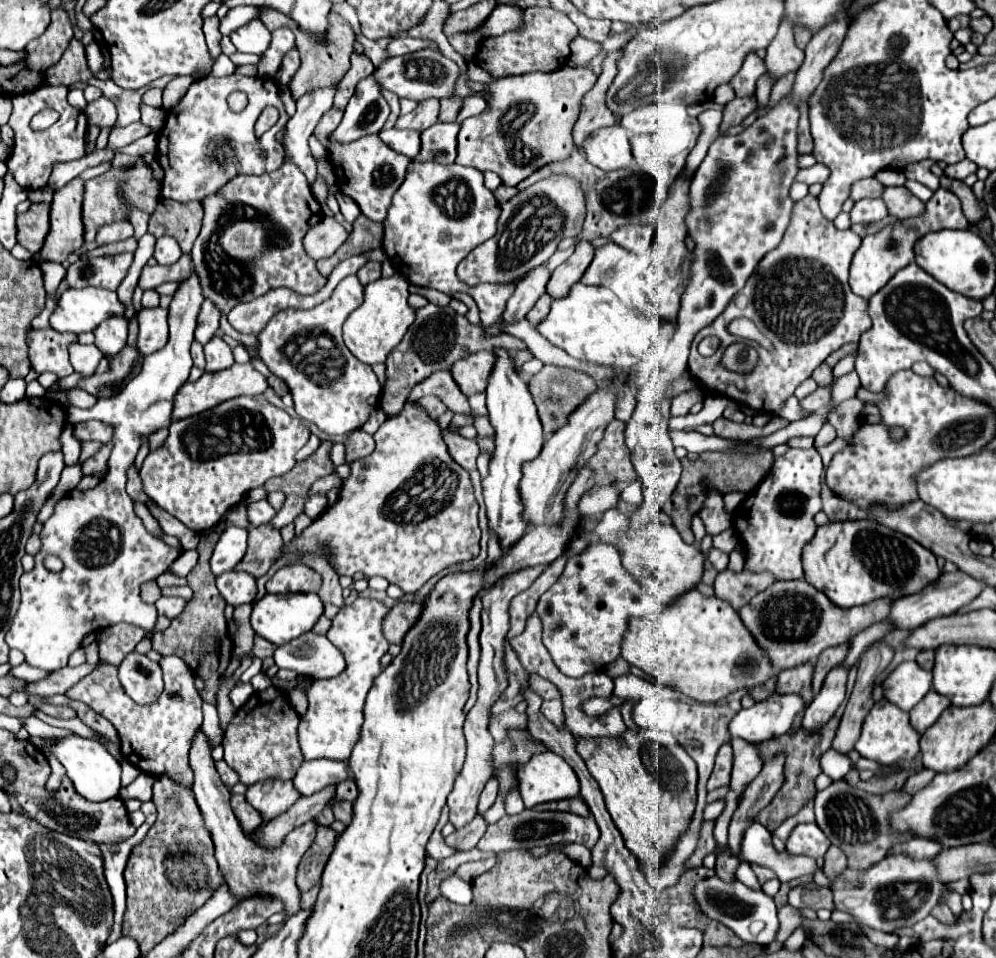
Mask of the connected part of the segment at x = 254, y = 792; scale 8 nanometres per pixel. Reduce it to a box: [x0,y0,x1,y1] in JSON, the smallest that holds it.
[245,781,299,823]

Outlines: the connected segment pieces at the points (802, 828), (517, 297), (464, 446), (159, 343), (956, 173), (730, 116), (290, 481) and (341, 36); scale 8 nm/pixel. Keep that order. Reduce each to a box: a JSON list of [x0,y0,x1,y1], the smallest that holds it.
[[787,823,829,859],[503,265,551,321],[443,429,479,471],[137,309,169,357],[945,159,977,181],[721,97,757,133],[265,441,333,495],[259,7,355,101]]

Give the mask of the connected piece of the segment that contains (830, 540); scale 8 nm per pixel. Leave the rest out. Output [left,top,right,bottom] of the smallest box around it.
[801,519,941,607]

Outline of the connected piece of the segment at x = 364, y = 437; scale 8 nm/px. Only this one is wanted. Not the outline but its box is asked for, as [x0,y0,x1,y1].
[345,429,375,463]

